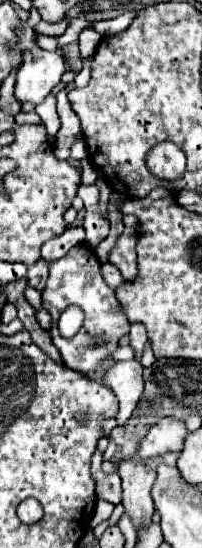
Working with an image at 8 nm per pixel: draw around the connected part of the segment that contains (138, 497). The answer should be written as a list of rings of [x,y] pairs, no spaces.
[[[130,459],[120,463],[118,475],[122,477],[124,487],[124,495],[120,501],[120,505],[124,505],[124,515],[130,517],[136,531],[146,529],[152,523],[154,515],[150,487],[156,479],[156,471],[146,469],[138,459]]]

